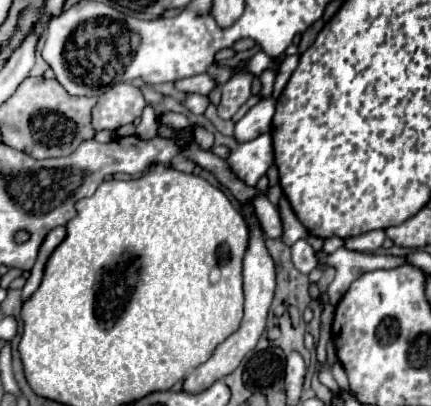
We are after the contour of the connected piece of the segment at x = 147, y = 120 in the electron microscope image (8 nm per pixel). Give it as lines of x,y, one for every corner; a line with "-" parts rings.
147,106
143,110
141,122
139,122
135,134
139,138
143,138
143,140
149,140
149,138
155,138
157,136
157,114
155,114
155,110
151,106

